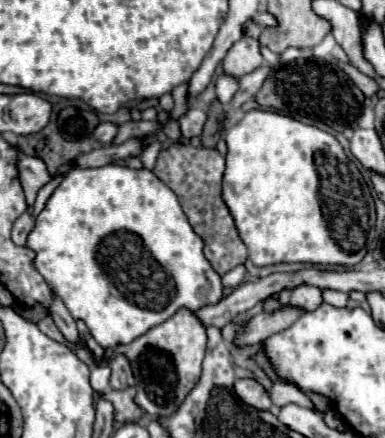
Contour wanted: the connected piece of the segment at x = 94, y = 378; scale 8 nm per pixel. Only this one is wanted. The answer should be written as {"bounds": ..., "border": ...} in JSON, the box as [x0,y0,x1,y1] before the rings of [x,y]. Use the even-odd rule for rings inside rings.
{"bounds":[90,366,110,392],"border":[[[108,366],[94,368],[92,376],[90,376],[90,382],[92,382],[92,388],[96,392],[106,392],[110,388],[110,368]]]}

